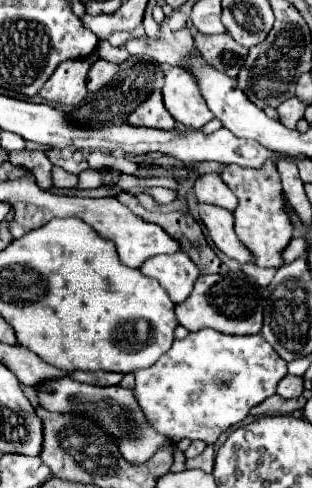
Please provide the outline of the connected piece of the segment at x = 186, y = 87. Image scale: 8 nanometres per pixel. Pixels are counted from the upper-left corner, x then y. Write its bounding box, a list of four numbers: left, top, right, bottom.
[162,66,214,130]

